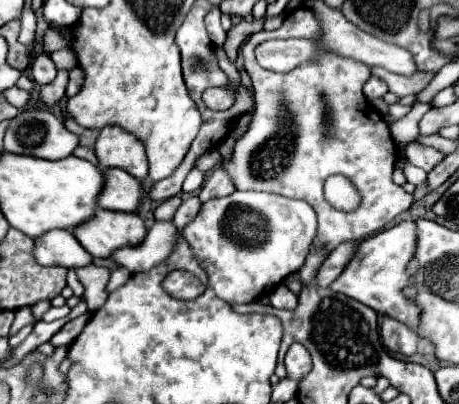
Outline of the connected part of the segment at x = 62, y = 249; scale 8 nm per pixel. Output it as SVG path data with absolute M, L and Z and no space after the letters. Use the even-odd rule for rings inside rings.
M49 232L49 236L41 236L41 240L35 240L35 260L39 260L43 266L81 268L89 266L93 262L93 256L79 244L73 232Z

